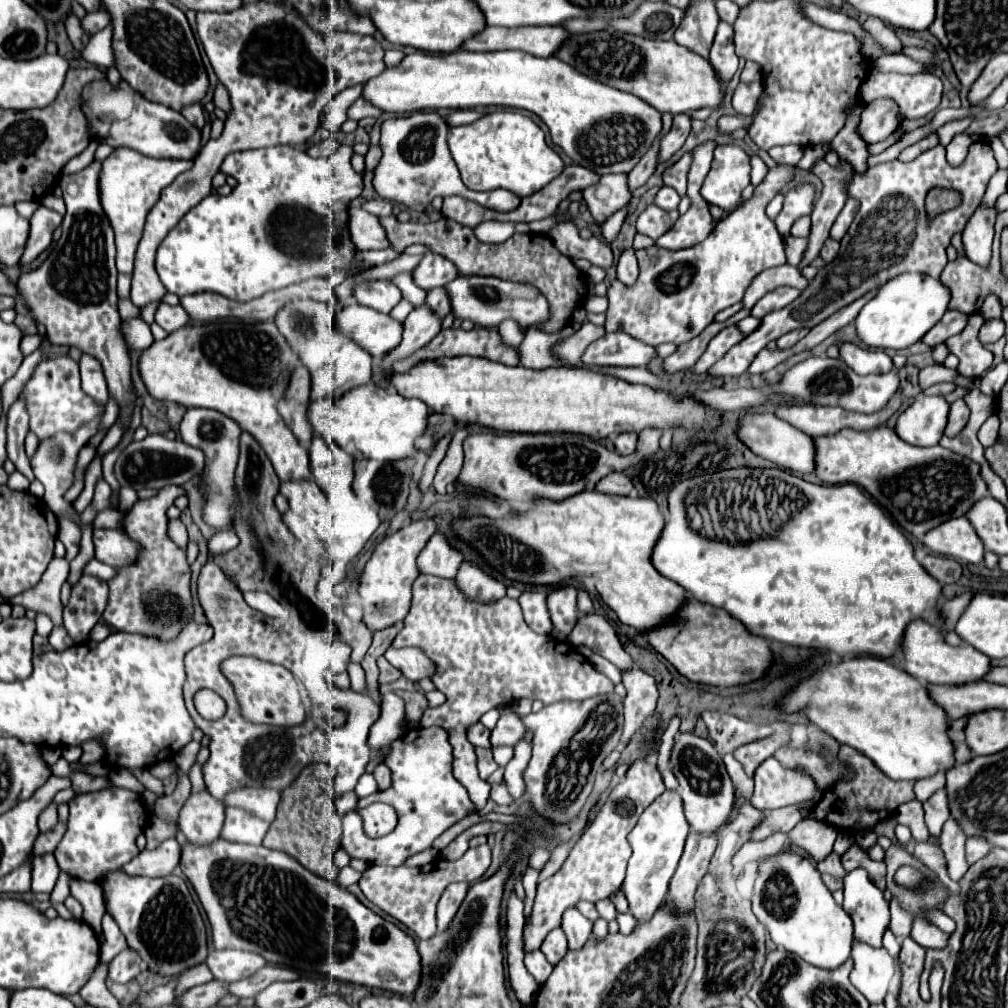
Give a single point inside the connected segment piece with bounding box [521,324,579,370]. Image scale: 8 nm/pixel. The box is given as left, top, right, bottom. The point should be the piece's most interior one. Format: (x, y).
(536, 352)

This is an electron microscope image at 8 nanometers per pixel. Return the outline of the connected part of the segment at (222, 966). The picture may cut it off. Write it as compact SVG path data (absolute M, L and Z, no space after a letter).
M213 950L207 958L207 966L211 968L215 980L221 982L243 980L265 964L263 956L245 950Z

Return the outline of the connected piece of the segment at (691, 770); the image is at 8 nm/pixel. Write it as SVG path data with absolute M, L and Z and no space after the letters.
M679 732L671 750L671 764L679 782L687 822L695 832L715 834L727 822L733 804L733 782L727 774L723 758L707 738L701 738L695 732Z

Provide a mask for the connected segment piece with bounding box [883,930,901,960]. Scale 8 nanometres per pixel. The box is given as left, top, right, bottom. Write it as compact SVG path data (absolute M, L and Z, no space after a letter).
M887 930L887 932L885 932L885 936L883 936L883 948L887 948L887 950L889 950L889 954L897 960L901 944L899 944L899 942L897 942L897 938L891 934L891 930Z

